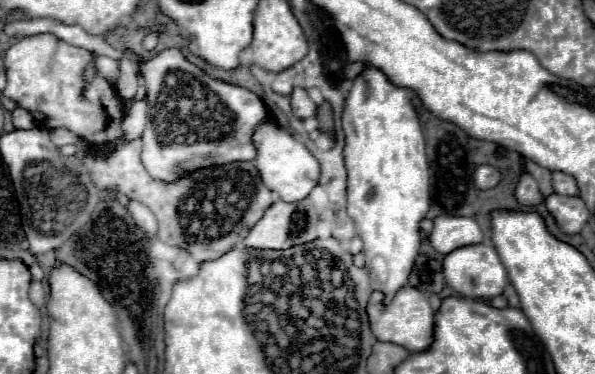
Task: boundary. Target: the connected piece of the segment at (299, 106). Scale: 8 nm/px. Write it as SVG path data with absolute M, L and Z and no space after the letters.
M296 87L296 89L292 91L290 101L292 101L292 115L298 117L298 119L314 117L316 111L318 111L318 105L308 97L306 89L302 89L302 87Z

